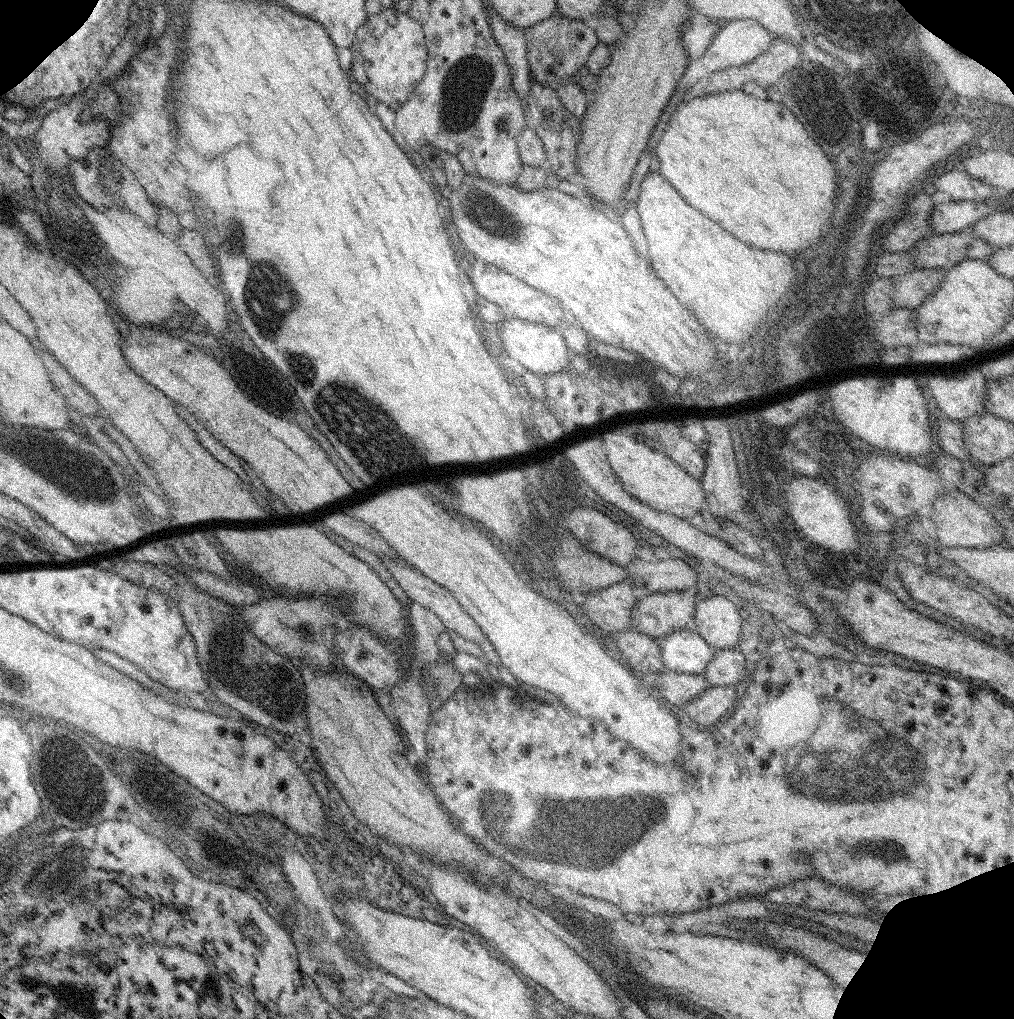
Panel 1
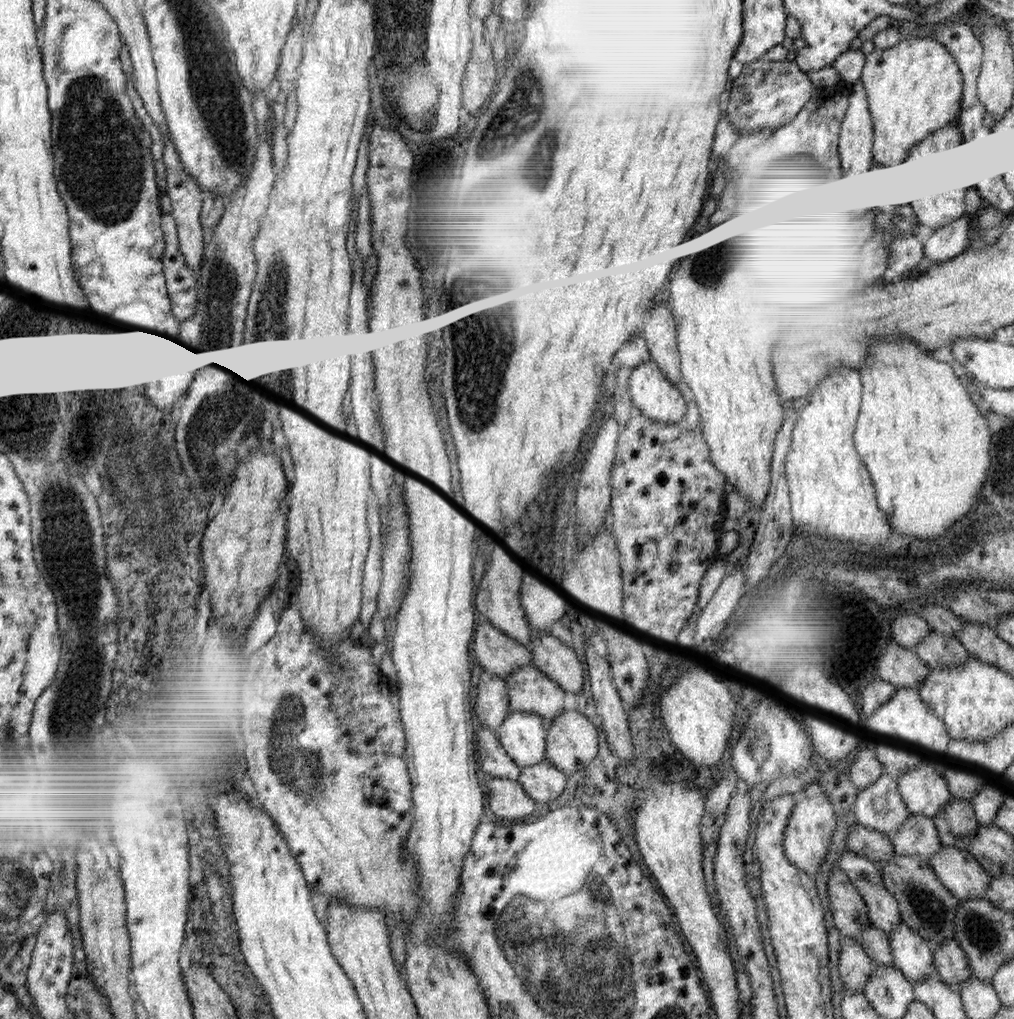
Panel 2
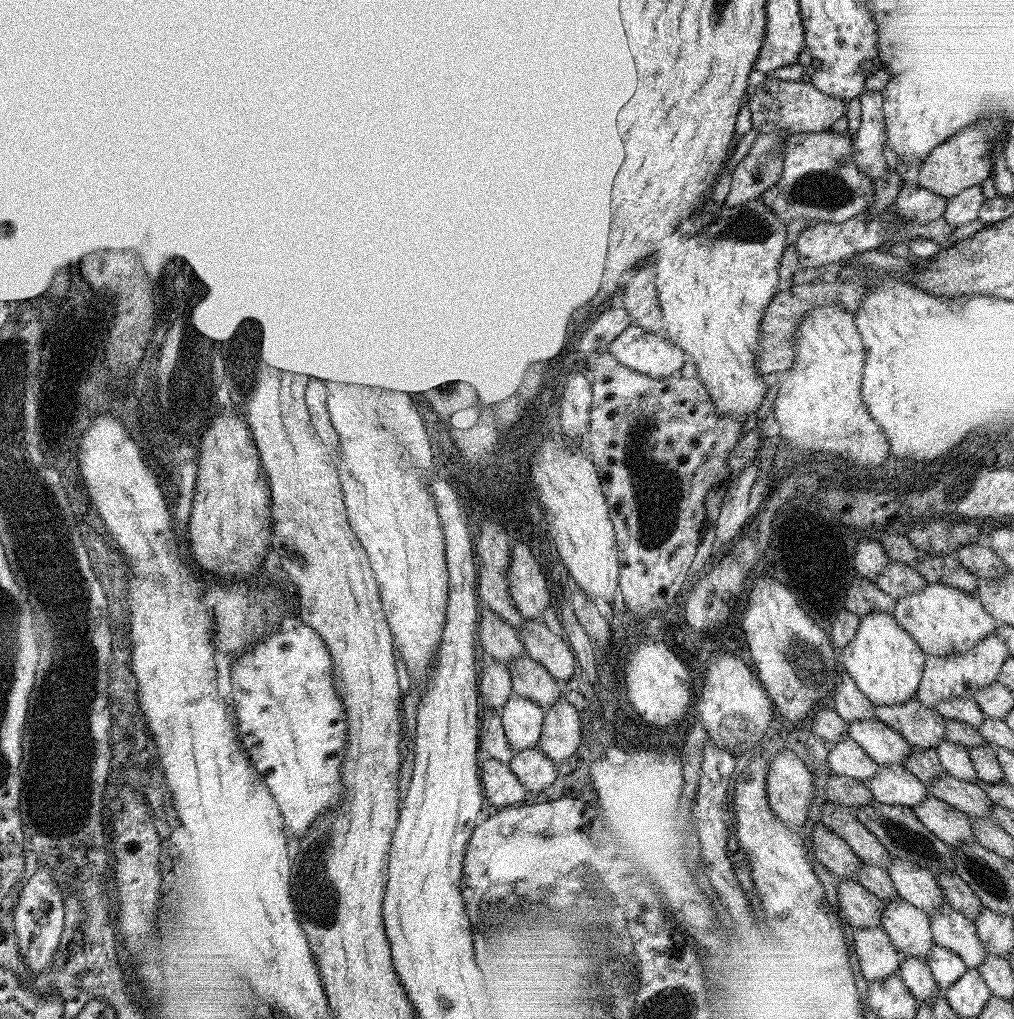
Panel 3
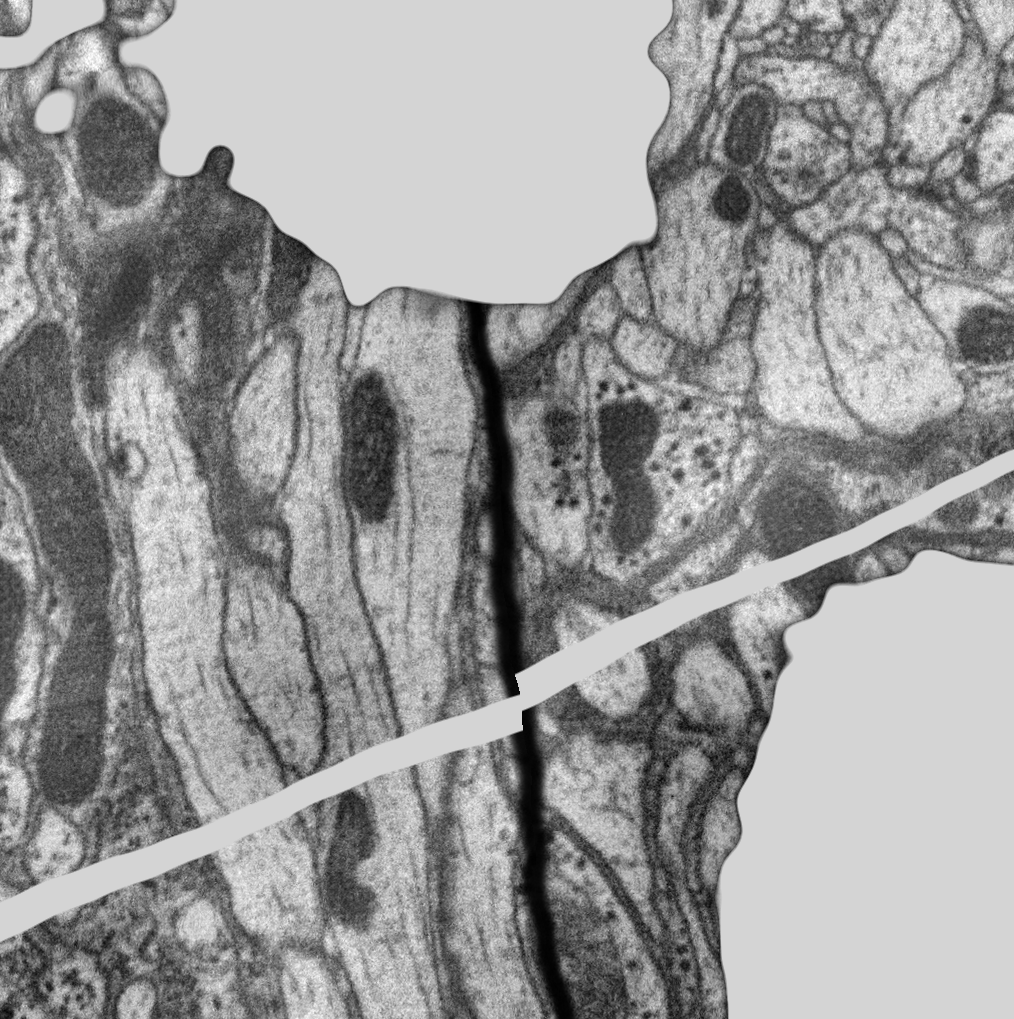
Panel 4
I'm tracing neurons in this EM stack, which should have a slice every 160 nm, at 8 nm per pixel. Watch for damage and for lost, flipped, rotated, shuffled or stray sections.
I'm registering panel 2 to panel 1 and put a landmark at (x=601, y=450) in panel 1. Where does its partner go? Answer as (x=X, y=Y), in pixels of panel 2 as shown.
(x=596, y=579)

